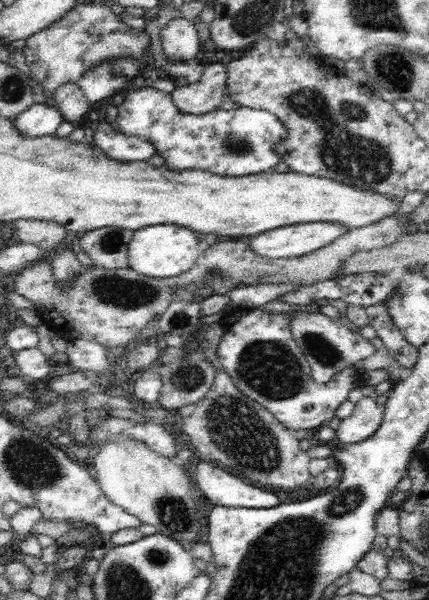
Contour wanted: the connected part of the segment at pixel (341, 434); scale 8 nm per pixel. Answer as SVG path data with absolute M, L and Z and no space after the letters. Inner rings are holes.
M375 396L362 397L355 404L354 413L341 420L336 430L338 442L346 446L369 440L381 428L384 415Z

